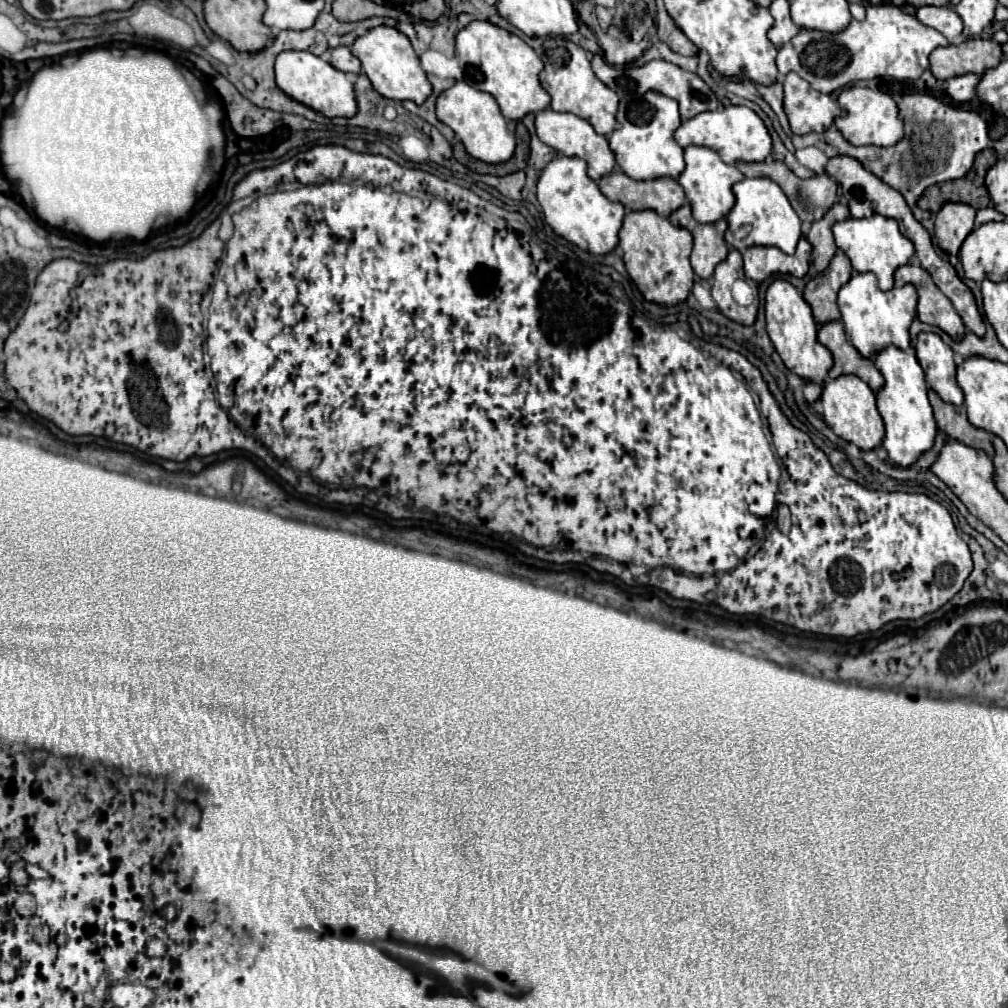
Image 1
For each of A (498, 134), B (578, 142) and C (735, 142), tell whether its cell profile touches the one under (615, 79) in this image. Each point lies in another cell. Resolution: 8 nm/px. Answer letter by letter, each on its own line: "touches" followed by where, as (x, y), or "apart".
A: apart
B: apart
C: touches (700, 112)

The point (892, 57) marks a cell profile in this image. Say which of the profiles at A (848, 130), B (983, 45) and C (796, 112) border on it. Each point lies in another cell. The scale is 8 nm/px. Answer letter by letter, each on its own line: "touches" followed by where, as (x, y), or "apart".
A: touches (848, 85)
B: touches (931, 52)
C: touches (807, 82)

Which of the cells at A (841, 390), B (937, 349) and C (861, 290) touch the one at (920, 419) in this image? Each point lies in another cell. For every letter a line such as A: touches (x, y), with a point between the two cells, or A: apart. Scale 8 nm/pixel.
A: touches (881, 417)
B: touches (921, 367)
C: touches (894, 345)

